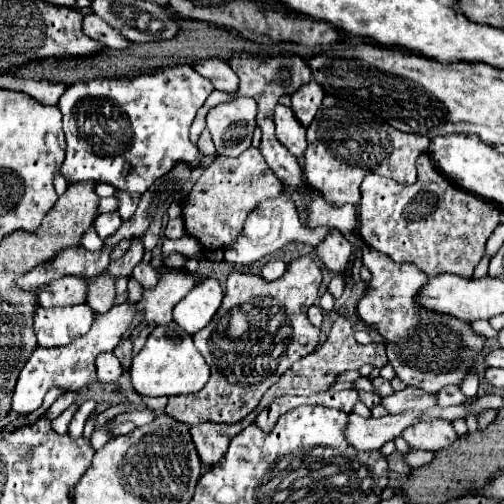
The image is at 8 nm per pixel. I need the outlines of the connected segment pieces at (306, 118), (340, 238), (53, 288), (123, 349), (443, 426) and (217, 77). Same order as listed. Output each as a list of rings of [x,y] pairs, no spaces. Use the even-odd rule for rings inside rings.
[[[312,81],[308,85],[302,85],[294,95],[292,95],[292,111],[296,115],[296,119],[308,127],[316,115],[316,111],[320,109],[322,105],[322,99],[324,99],[324,91],[322,87]]]
[[[334,229],[320,247],[316,247],[316,255],[324,261],[324,265],[334,273],[344,273],[350,267],[350,255],[352,247],[346,241],[346,237]]]
[[[62,277],[46,287],[40,287],[38,295],[40,307],[66,307],[86,303],[86,279],[82,277]]]
[[[128,339],[128,341],[118,343],[118,345],[116,345],[116,349],[114,349],[114,355],[120,359],[122,367],[124,367],[124,369],[128,369],[128,361],[130,361],[130,355],[132,355],[132,341]]]
[[[438,419],[434,423],[416,423],[404,431],[404,441],[414,449],[440,451],[456,441],[456,431],[450,423]]]
[[[214,59],[214,63],[202,63],[202,67],[196,67],[196,71],[210,79],[214,89],[218,91],[224,93],[238,91],[238,75],[232,71],[228,63],[218,63],[218,59]]]

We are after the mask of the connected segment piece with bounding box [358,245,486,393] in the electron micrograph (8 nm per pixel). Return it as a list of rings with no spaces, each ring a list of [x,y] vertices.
[[[366,245],[362,249],[362,261],[370,269],[372,279],[370,279],[366,295],[358,303],[358,315],[366,325],[370,325],[370,327],[374,325],[378,329],[378,333],[382,335],[384,345],[386,345],[388,361],[394,367],[396,375],[406,385],[418,387],[418,389],[428,391],[428,393],[438,393],[446,385],[462,385],[464,377],[476,365],[476,359],[482,357],[482,351],[486,349],[486,339],[480,333],[476,333],[470,323],[460,321],[452,315],[442,315],[442,313],[428,311],[426,307],[422,307],[418,303],[418,295],[420,295],[422,287],[426,285],[428,277],[422,275],[420,269],[416,269],[414,265],[392,263],[390,259],[386,259],[386,255],[378,255],[378,251],[370,251]]]

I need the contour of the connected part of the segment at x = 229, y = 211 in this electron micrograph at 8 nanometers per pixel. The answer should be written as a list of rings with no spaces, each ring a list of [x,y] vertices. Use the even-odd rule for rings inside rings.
[[[256,147],[246,149],[238,157],[218,155],[184,199],[182,217],[186,223],[186,231],[188,235],[196,237],[204,249],[222,249],[238,237],[246,215],[256,207],[258,201],[282,193],[282,183],[274,179],[274,173]]]

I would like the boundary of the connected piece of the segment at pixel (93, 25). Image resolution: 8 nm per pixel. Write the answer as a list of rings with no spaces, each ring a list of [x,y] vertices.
[[[94,13],[84,17],[84,29],[86,29],[86,35],[90,35],[92,39],[104,43],[106,47],[112,47],[112,49],[130,47],[130,41],[118,29],[110,27],[102,19],[98,19],[98,15],[94,15]]]

